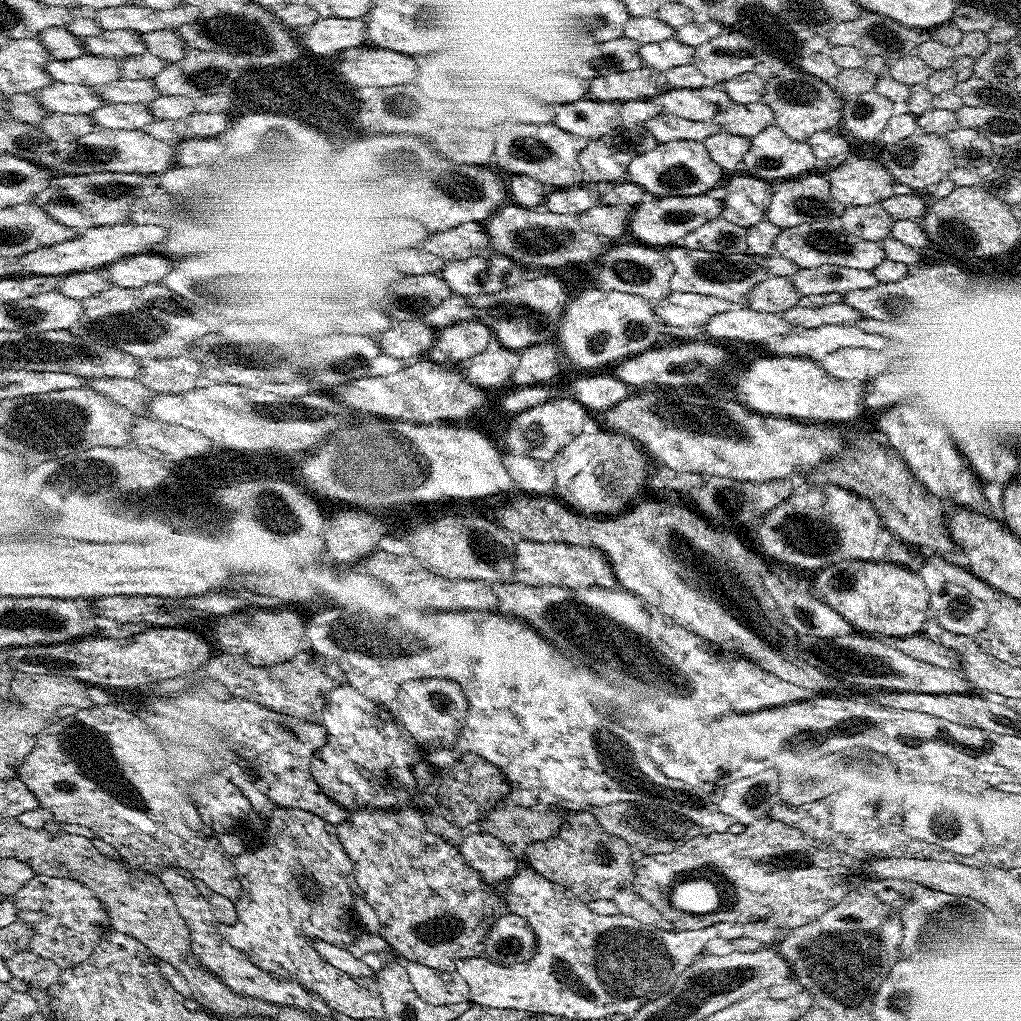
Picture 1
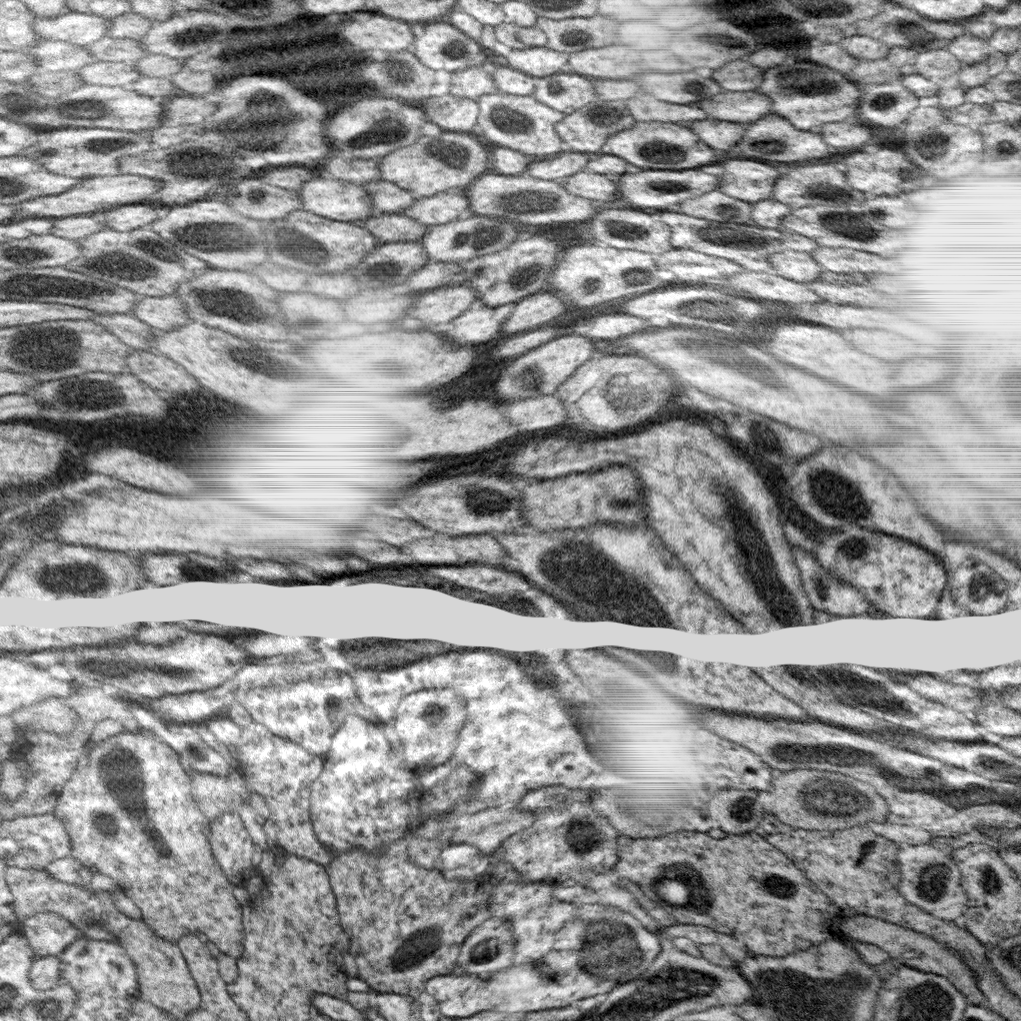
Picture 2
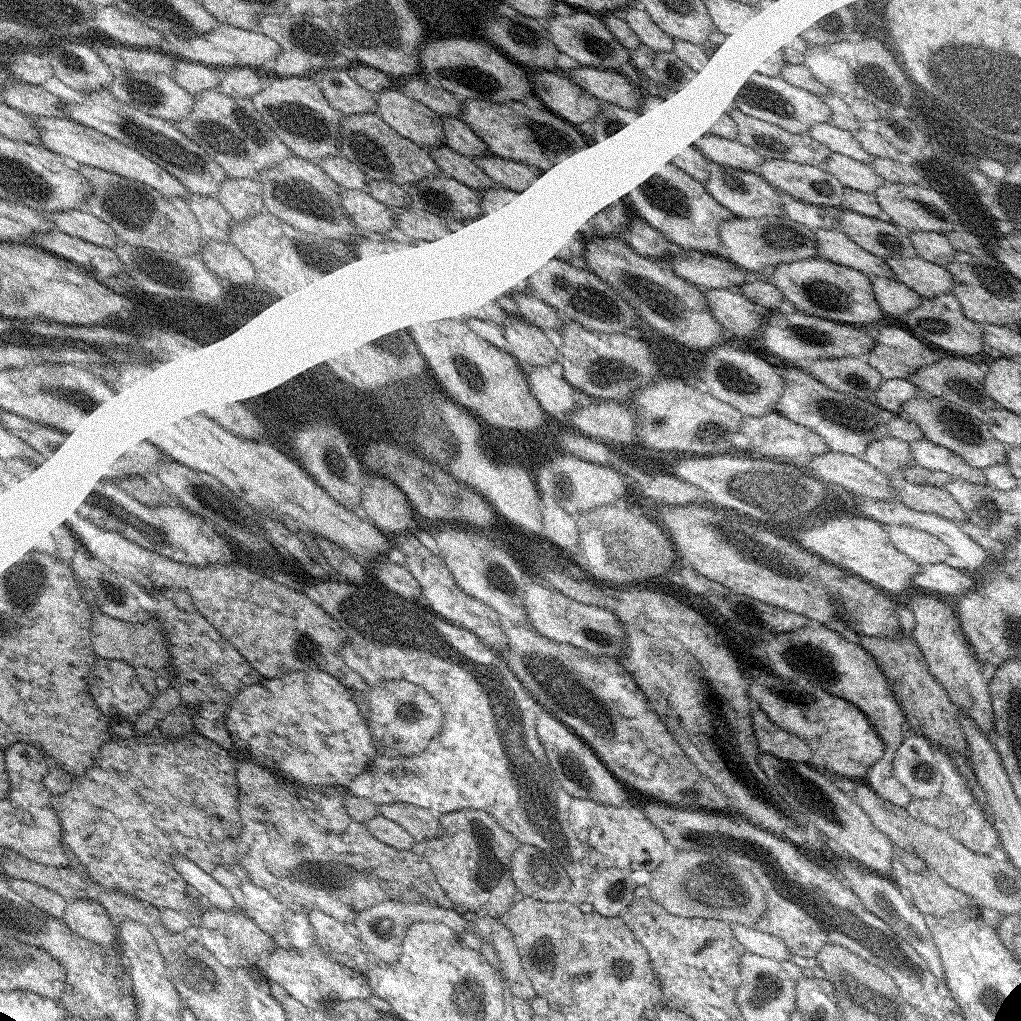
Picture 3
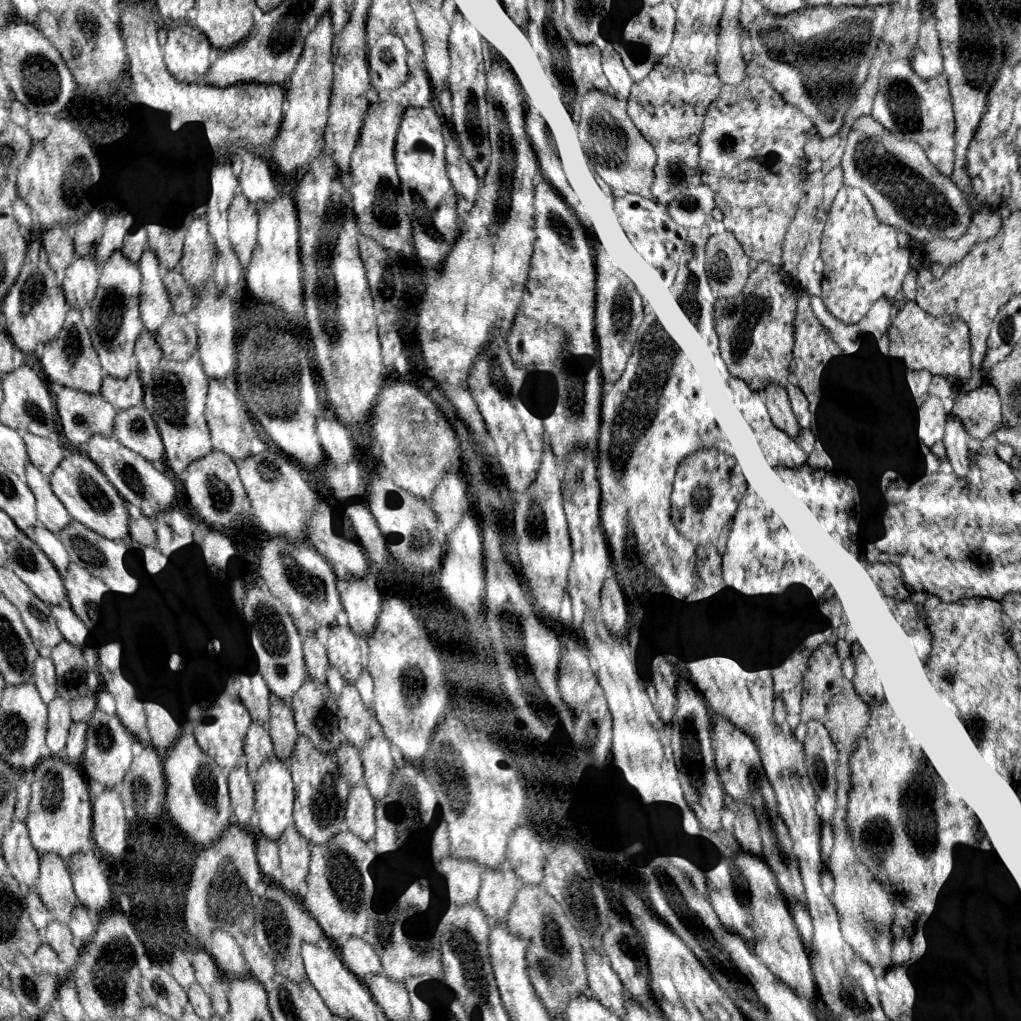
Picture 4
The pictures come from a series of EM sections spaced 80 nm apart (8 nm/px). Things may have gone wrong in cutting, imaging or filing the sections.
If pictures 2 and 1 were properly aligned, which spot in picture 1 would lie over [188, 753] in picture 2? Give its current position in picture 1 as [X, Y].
[158, 727]

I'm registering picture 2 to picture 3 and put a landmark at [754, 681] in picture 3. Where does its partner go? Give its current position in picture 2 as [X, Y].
[796, 530]

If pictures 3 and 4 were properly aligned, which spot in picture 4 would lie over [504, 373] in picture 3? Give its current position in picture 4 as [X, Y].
[387, 663]

